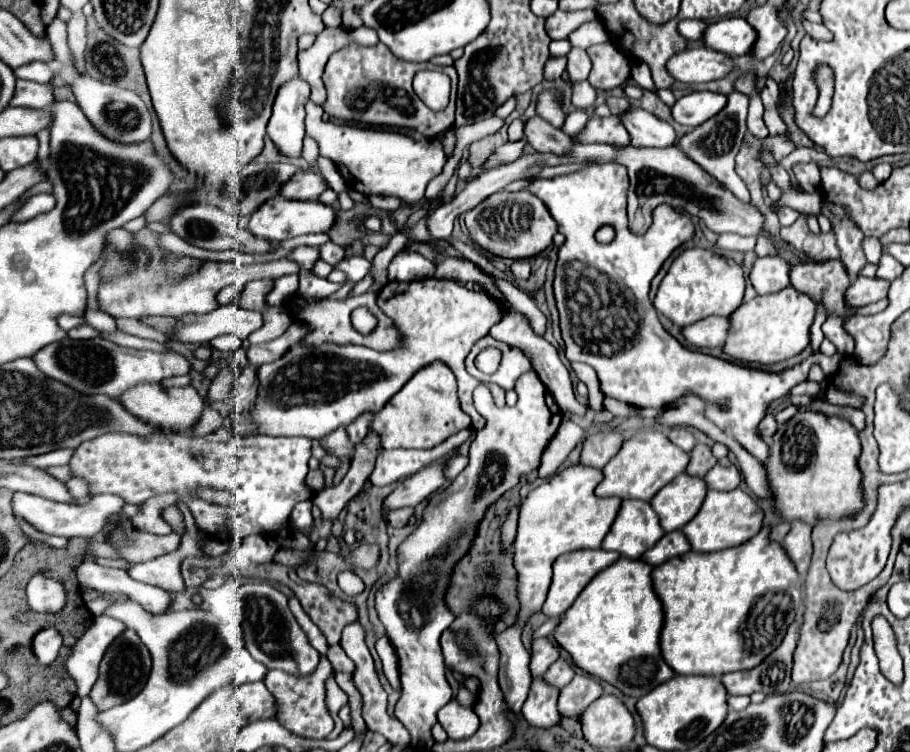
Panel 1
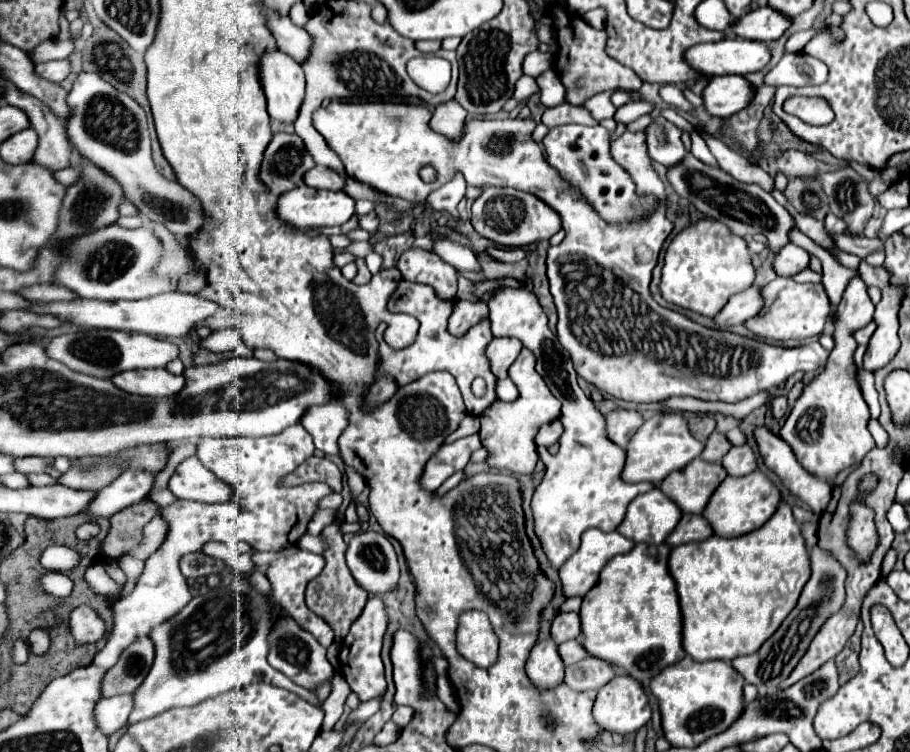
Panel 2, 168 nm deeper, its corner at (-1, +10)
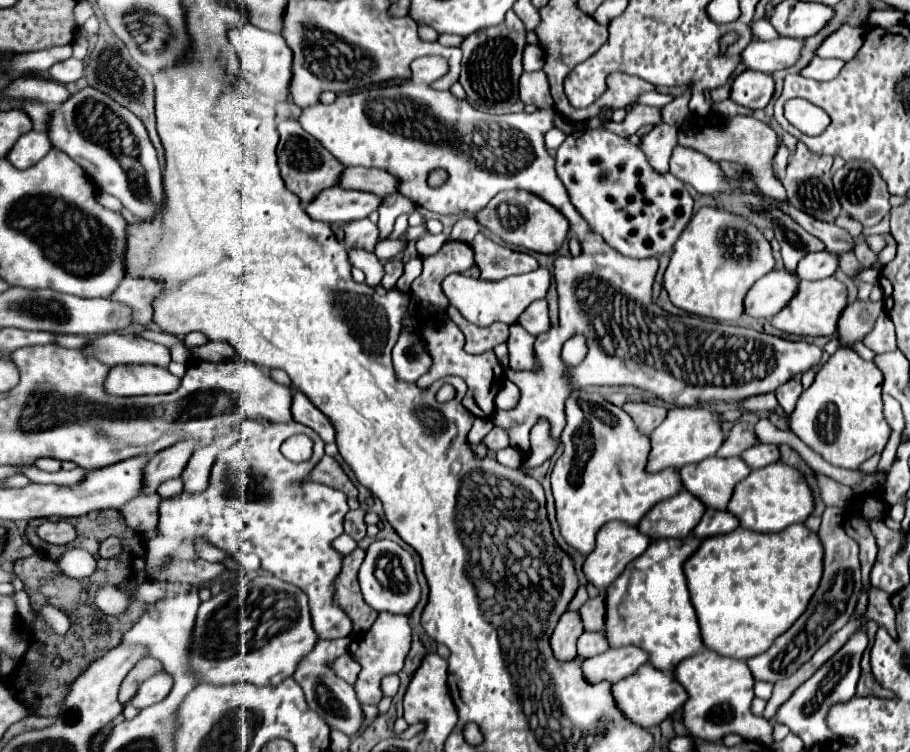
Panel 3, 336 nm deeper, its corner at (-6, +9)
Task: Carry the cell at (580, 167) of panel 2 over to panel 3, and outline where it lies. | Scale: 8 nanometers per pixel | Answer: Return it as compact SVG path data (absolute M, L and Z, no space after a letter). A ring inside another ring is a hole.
M580 129L568 135L566 141L556 151L556 173L564 183L572 205L586 219L590 231L598 233L612 249L616 249L626 257L660 259L662 255L672 253L674 243L678 241L678 237L682 235L684 227L692 217L694 199L688 193L686 185L680 179L676 179L670 171L656 173L650 167L640 147L632 145L628 139L618 137L608 129L596 129L596 131Z

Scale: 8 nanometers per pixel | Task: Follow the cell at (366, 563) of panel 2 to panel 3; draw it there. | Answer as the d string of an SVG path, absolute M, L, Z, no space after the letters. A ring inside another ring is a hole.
M388 539L374 541L366 549L366 559L360 567L358 581L360 581L364 601L376 611L388 611L394 615L410 615L420 601L420 585L416 579L416 565L412 555L404 551L398 543Z

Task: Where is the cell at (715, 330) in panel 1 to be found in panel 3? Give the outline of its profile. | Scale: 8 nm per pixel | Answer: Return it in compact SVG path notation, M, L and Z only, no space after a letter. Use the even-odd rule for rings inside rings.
M774 269L764 275L746 295L746 315L770 319L776 311L784 309L788 301L798 293L800 277L796 271Z

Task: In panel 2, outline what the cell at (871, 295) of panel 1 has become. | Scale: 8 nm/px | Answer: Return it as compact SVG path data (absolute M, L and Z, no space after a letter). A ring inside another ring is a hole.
M853 276L835 312L835 332L833 332L835 348L827 360L825 372L805 386L803 394L793 404L793 410L787 416L783 428L779 430L779 436L787 440L787 444L793 448L799 464L805 470L813 472L817 478L825 478L825 482L831 482L835 478L833 474L839 474L851 468L853 464L859 464L865 458L865 454L875 446L875 440L867 430L869 410L867 404L863 402L855 378L853 352L857 348L857 342L851 336L857 328L863 328L865 324L871 322L873 310L875 306L867 294L867 284L863 282L861 276Z

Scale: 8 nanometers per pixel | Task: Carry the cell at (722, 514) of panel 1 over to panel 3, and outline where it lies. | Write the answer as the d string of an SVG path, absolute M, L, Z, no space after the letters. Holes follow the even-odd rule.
M774 463L774 465L768 465L764 469L752 471L744 481L740 481L734 487L734 495L728 503L728 511L732 511L740 519L740 525L746 527L746 529L752 529L752 531L782 531L792 523L804 523L812 515L814 497L812 497L812 489L808 487L802 471L798 471L790 465L784 465L784 463Z

